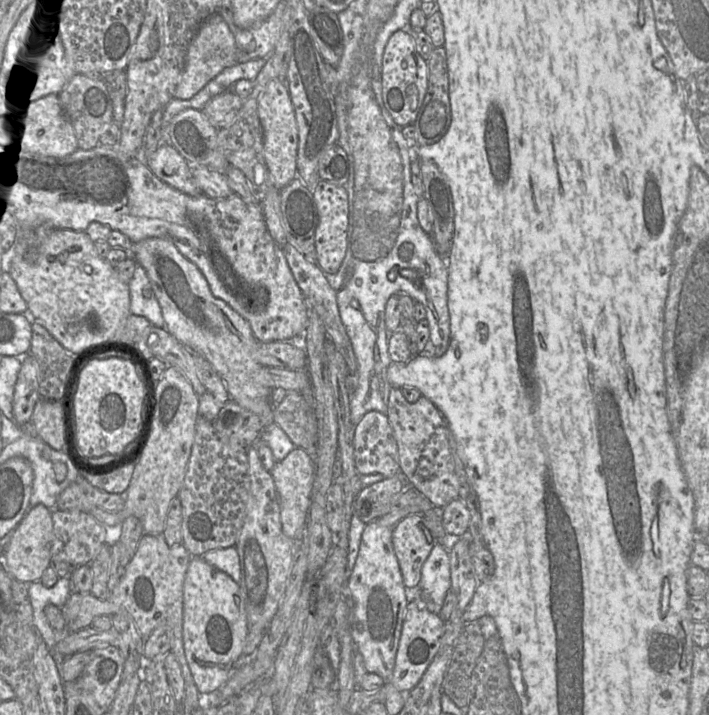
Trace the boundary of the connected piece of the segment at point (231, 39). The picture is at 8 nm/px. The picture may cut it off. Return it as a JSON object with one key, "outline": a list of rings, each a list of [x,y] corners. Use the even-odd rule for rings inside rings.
{"outline":[[[219,13],[208,17],[198,28],[188,46],[180,80],[174,90],[174,98],[189,99],[225,68],[237,64],[238,49],[235,37]]]}

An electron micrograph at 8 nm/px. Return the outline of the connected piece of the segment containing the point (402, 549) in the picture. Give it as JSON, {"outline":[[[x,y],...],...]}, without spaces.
{"outline":[[[409,515],[392,528],[392,543],[405,587],[419,587],[423,564],[438,544],[423,515]]]}

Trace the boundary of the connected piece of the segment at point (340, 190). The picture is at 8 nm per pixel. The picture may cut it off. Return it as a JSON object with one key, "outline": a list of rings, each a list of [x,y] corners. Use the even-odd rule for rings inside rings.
{"outline":[[[320,180],[313,191],[313,199],[319,214],[315,233],[317,265],[325,274],[336,274],[344,260],[348,247],[348,194],[343,186]]]}

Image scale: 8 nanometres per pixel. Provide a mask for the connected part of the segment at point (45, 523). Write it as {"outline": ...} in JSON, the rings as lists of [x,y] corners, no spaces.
{"outline":[[[43,504],[30,507],[22,521],[12,532],[1,565],[13,580],[23,583],[41,581],[44,571],[51,565],[52,544],[53,522],[51,510]]]}

